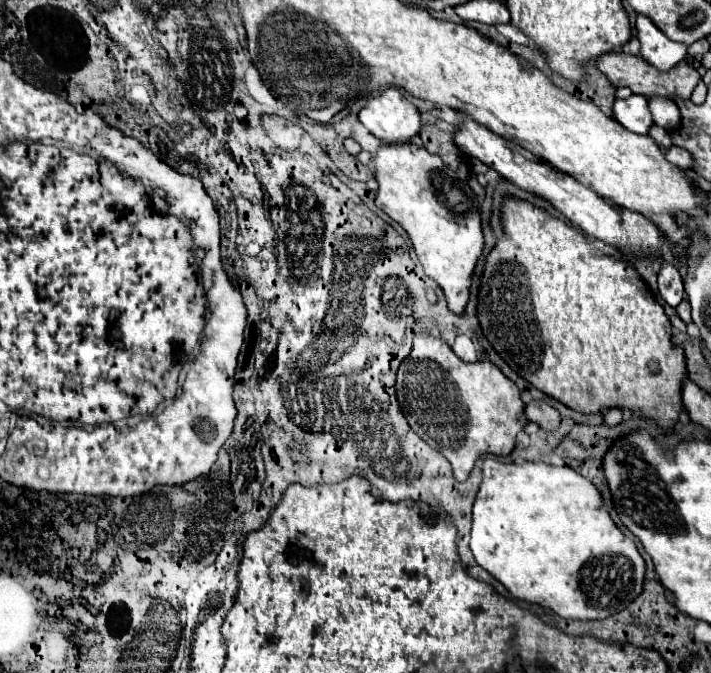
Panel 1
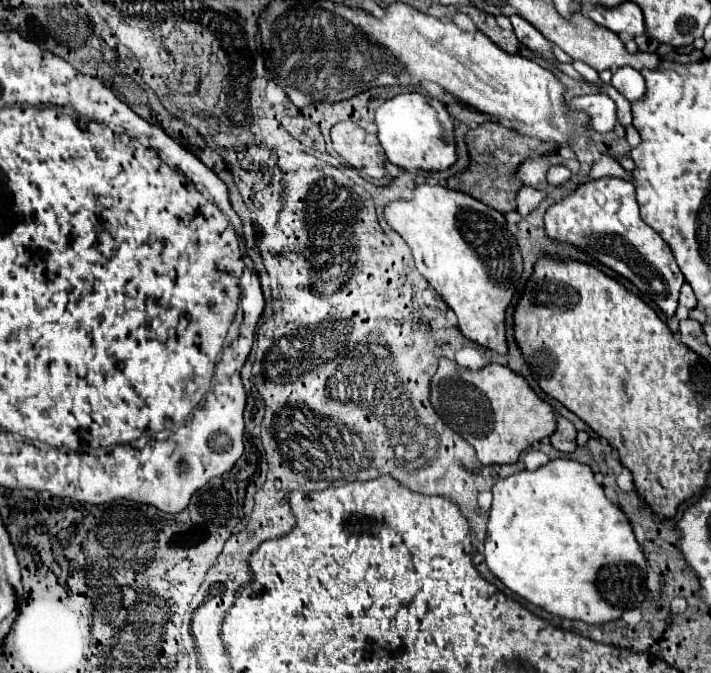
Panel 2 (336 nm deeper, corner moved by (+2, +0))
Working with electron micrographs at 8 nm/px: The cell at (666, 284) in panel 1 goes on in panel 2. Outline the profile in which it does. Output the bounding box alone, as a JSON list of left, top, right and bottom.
[544,177,684,317]

